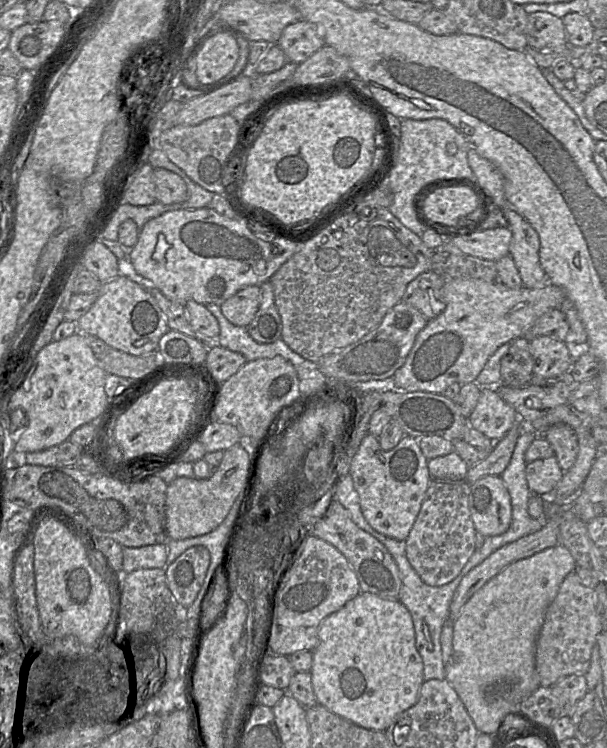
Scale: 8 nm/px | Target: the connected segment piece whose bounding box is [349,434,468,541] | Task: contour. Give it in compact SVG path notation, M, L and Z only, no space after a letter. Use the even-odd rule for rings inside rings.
M367 434L350 461L349 475L359 496L362 514L371 527L390 538L405 541L420 511L431 479L465 480L467 470L468 466L455 451L427 460L419 447L418 440L411 436L404 435L394 448L384 451L380 447L378 437Z

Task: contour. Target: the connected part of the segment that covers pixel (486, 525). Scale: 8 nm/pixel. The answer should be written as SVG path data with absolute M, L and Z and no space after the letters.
M487 475L470 485L469 510L476 532L482 536L497 536L507 531L511 501L500 476Z

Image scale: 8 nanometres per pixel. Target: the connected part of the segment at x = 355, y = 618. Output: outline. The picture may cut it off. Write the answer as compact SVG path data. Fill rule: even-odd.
M360 592L320 623L318 638L310 669L318 704L360 727L384 732L400 713L417 702L424 682L423 660L415 645L412 617L399 600Z

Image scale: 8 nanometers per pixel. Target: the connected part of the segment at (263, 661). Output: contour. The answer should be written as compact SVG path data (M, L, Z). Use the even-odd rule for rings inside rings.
M269 653L258 661L255 684L257 688L266 685L286 690L295 673L287 656Z

